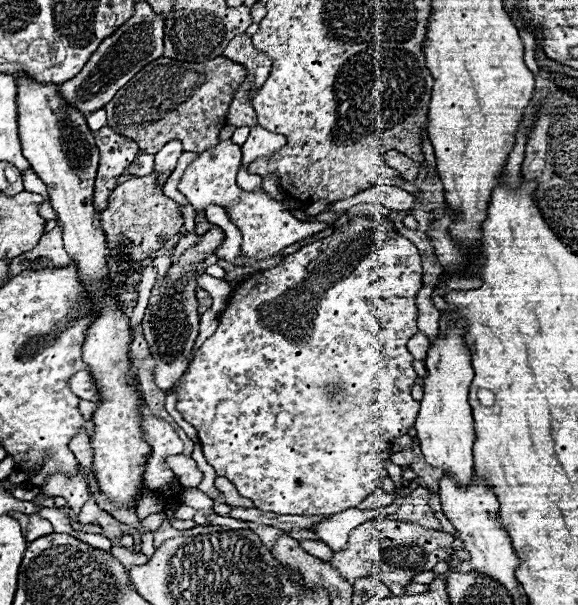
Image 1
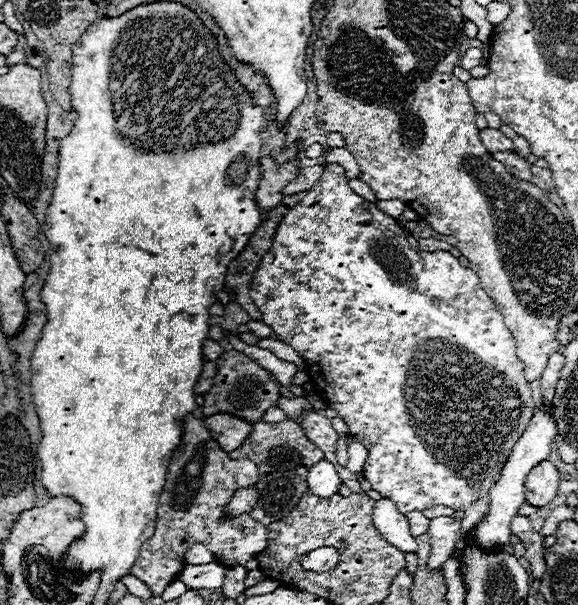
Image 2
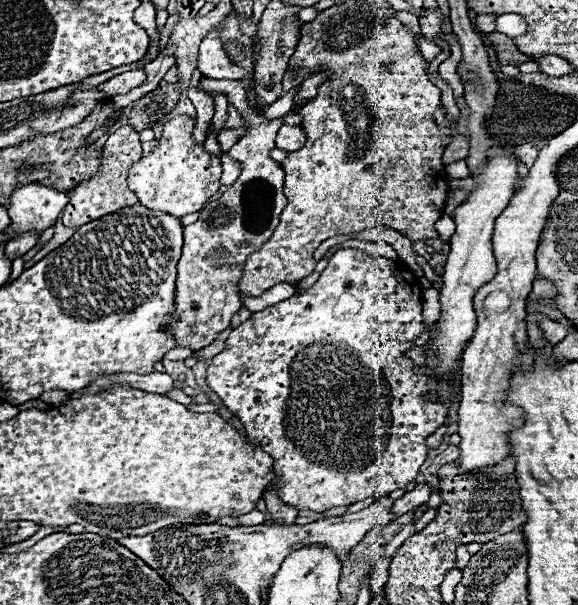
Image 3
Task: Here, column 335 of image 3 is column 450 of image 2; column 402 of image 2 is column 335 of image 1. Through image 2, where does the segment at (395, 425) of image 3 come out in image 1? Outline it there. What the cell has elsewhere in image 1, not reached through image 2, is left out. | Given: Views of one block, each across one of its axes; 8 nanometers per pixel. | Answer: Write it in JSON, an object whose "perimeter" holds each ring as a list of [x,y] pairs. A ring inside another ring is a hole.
{"perimeter":[[[354,218],[332,236],[312,242],[272,270],[262,270],[250,276],[246,282],[238,284],[232,292],[226,310],[220,314],[218,330],[198,348],[192,364],[184,376],[174,384],[176,410],[186,422],[198,430],[202,452],[208,464],[214,466],[218,476],[228,478],[240,492],[240,496],[250,498],[254,506],[262,512],[294,514],[294,516],[330,516],[348,508],[356,508],[364,498],[374,494],[382,480],[388,478],[386,460],[390,460],[392,442],[398,436],[408,434],[414,428],[418,414],[418,402],[412,400],[410,388],[414,386],[416,372],[412,370],[412,354],[406,350],[406,342],[418,332],[416,328],[416,294],[422,288],[420,254],[416,246],[400,236],[394,224],[386,218]]]}

